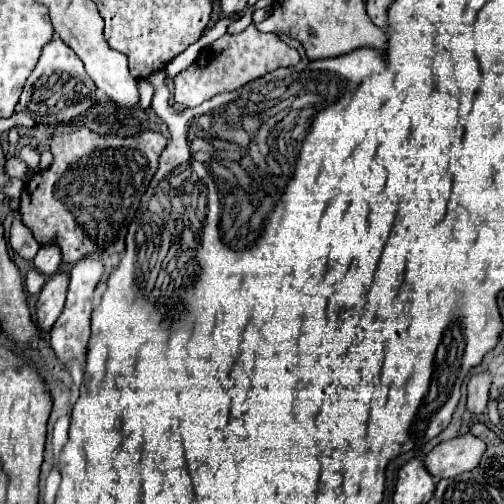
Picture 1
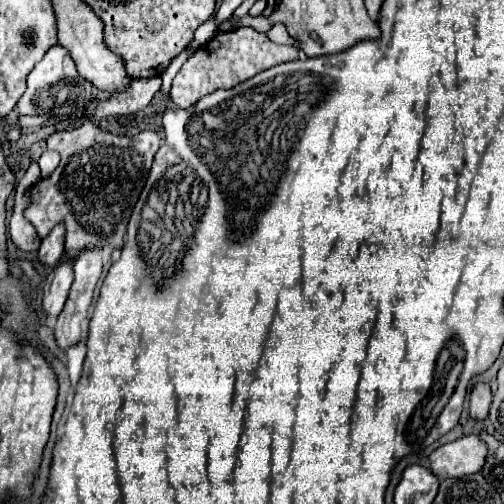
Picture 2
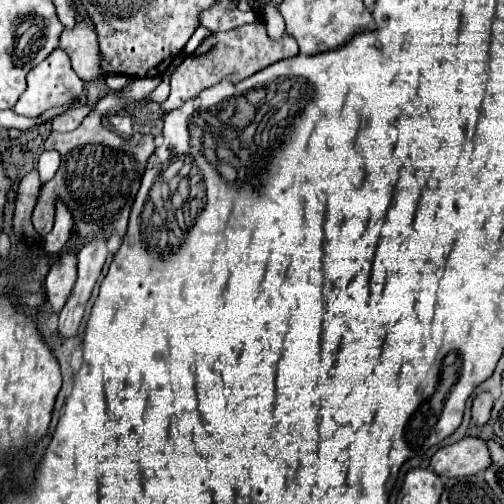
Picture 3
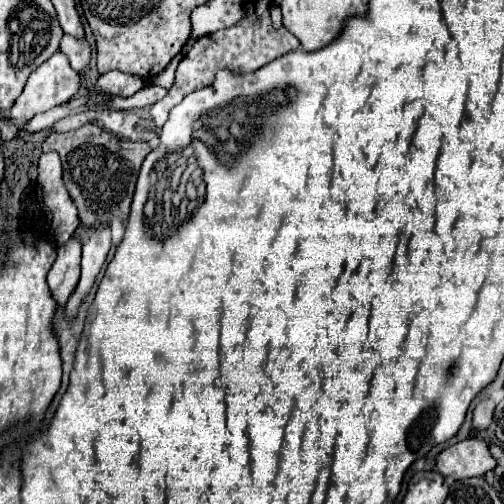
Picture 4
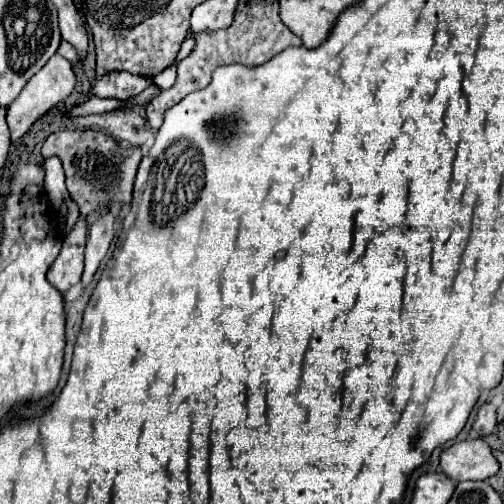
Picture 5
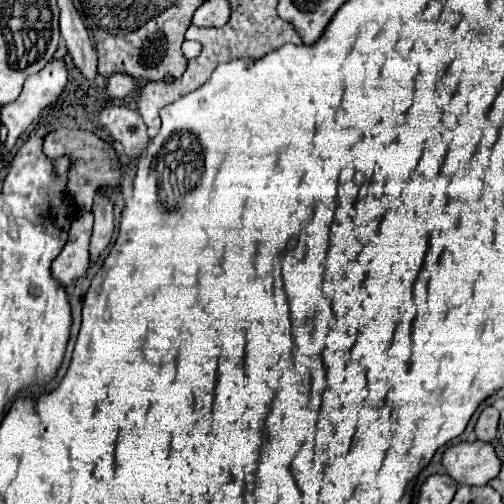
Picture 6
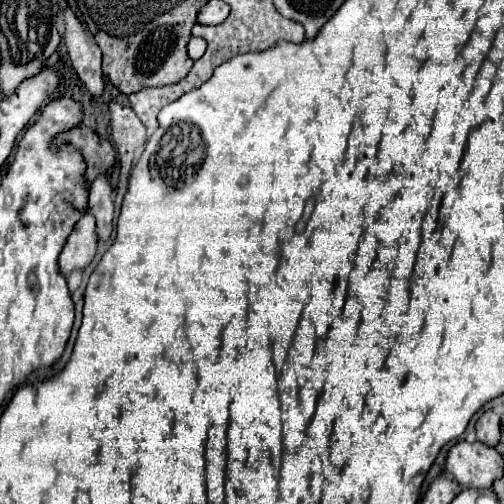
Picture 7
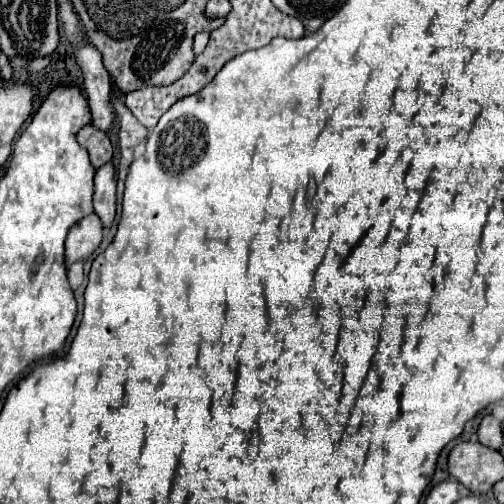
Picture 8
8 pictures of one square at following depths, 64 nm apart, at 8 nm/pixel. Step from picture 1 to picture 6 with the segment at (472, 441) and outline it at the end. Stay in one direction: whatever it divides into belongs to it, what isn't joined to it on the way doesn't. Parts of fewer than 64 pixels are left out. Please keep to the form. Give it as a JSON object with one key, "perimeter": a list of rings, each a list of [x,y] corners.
{"perimeter":[[[460,442],[442,456],[442,466],[458,484],[488,484],[500,472],[500,458],[488,442]]]}

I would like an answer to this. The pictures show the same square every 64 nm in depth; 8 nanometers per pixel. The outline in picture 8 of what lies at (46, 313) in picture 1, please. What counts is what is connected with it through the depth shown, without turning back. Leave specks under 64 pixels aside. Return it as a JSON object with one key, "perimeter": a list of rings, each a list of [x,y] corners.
{"perimeter":[[[96,214],[76,222],[66,238],[66,266],[86,260],[102,242],[102,224]]]}

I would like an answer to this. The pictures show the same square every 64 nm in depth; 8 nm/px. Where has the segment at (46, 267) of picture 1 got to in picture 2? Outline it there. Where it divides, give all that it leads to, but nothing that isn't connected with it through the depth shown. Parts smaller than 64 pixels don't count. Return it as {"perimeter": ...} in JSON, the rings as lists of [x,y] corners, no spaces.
{"perimeter":[[[58,224],[48,234],[48,238],[42,240],[40,250],[38,250],[38,262],[48,268],[54,268],[60,262],[62,254],[64,254],[64,226]]]}

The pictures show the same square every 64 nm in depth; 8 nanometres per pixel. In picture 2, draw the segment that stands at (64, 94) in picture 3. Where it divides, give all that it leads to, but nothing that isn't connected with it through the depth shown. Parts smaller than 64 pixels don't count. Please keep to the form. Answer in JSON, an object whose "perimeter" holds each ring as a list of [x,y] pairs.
{"perimeter":[[[54,44],[44,54],[44,58],[36,64],[36,68],[30,72],[28,88],[18,100],[18,112],[30,114],[30,116],[46,114],[50,120],[64,120],[72,116],[76,110],[82,110],[92,102],[92,90],[94,90],[92,82],[80,78],[68,50],[60,44]]]}

